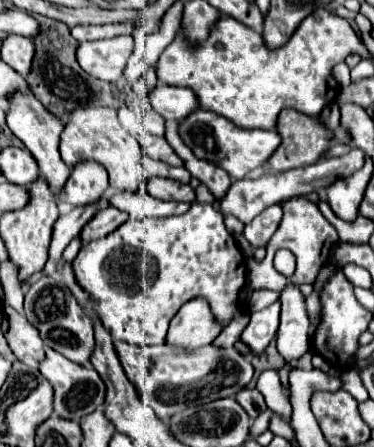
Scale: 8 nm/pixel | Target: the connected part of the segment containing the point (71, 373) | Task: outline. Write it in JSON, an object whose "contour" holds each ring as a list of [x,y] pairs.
{"contour":[[[46,348],[46,358],[40,362],[40,374],[54,388],[54,412],[64,420],[80,420],[82,416],[94,412],[104,402],[104,382],[98,372],[84,368],[80,364],[68,362],[62,354],[52,348]]]}

